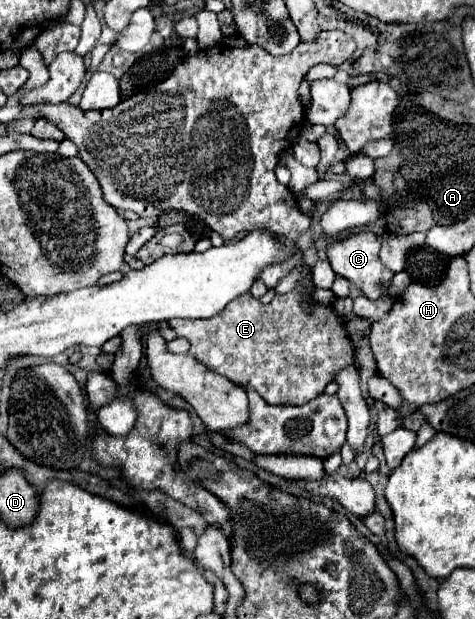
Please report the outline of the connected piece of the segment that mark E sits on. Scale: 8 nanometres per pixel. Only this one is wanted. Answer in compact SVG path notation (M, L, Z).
M245 292L229 302L229 306L225 306L225 310L213 318L173 318L169 320L169 324L177 332L177 336L191 342L189 354L193 354L193 358L197 358L209 370L229 378L237 386L253 386L267 404L303 406L317 398L325 390L325 386L333 382L337 370L353 364L353 344L337 312L331 306L317 306L315 312L307 314L303 310L303 298L299 296L299 292L275 294L273 302L267 306Z

